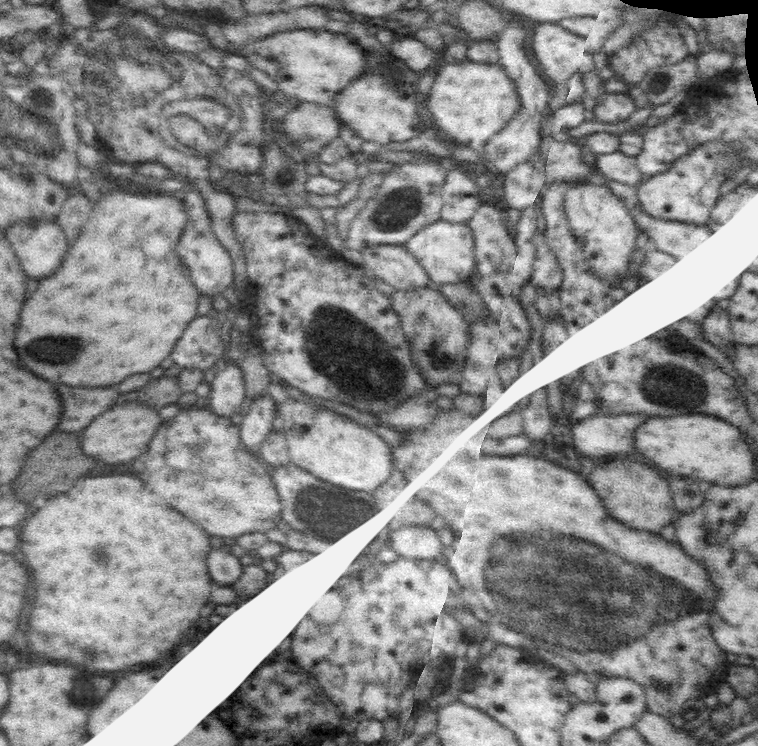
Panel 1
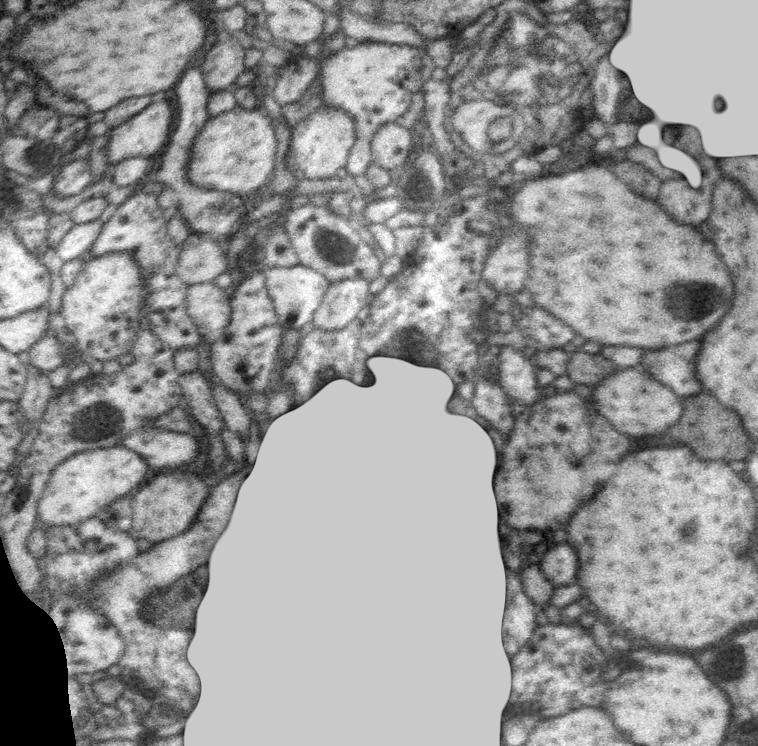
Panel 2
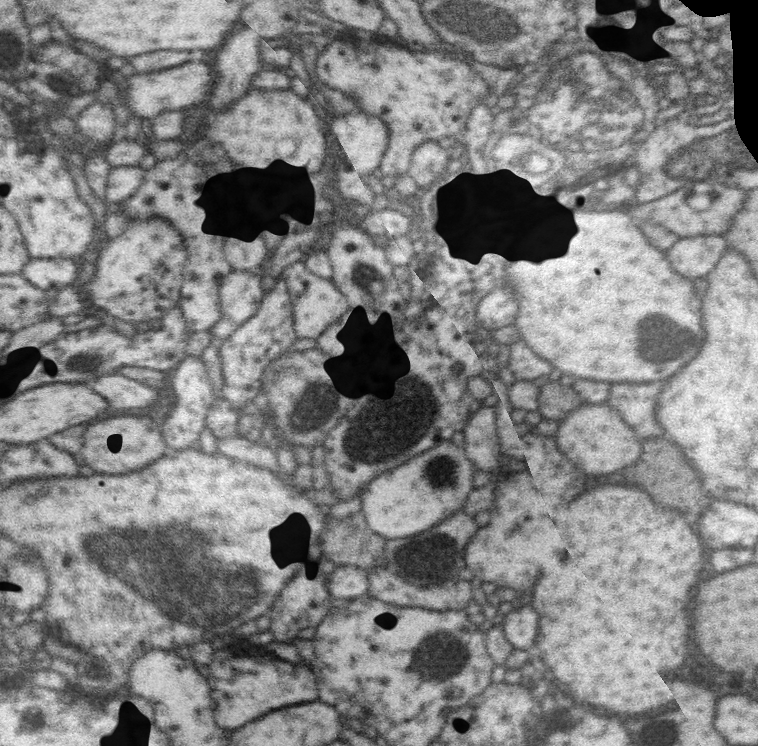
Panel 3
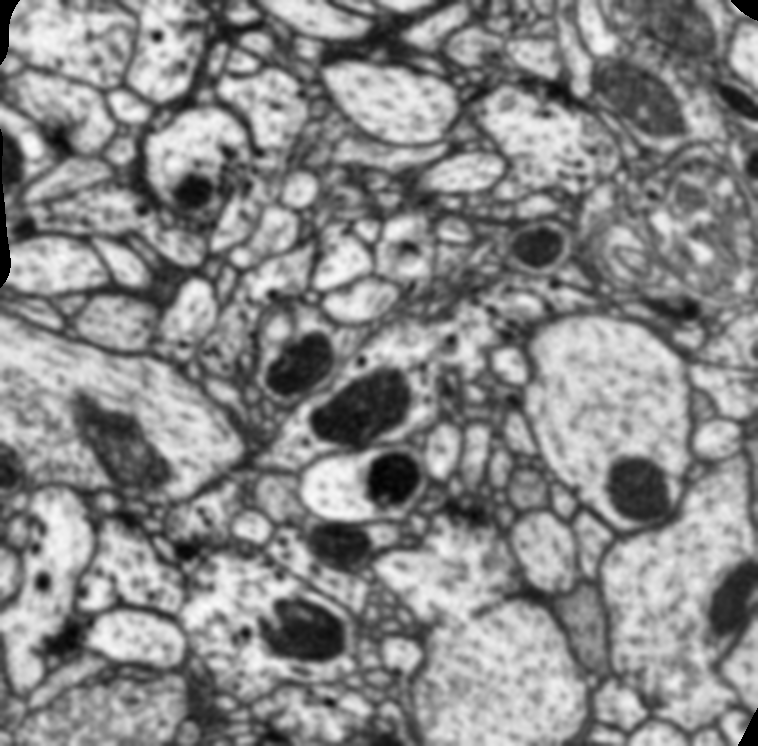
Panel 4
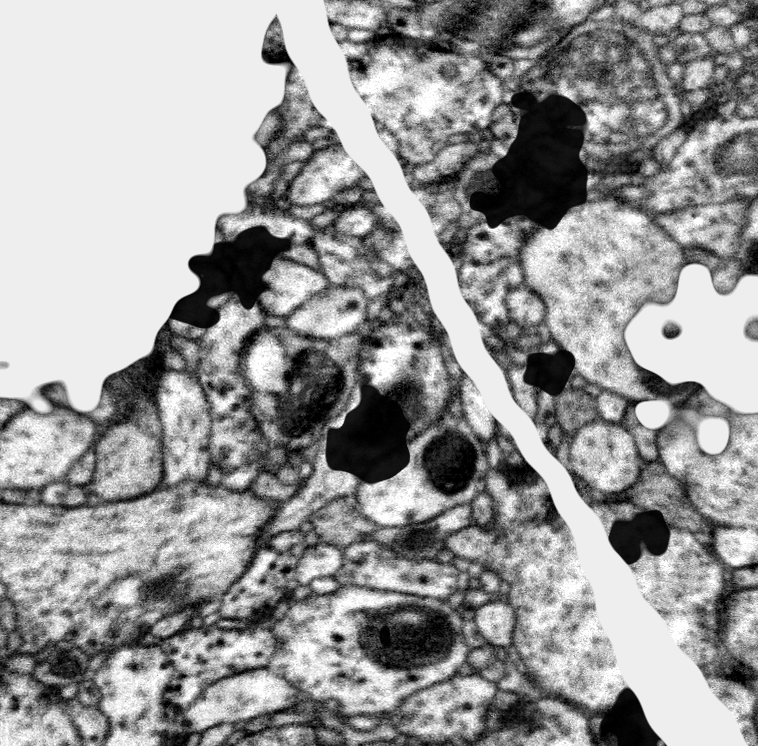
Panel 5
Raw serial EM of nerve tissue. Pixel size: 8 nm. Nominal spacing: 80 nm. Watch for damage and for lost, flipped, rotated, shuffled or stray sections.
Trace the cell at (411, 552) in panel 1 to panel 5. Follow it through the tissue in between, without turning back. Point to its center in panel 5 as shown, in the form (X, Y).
(322, 561)

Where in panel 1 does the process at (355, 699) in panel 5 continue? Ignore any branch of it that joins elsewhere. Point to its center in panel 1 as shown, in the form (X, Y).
(366, 640)

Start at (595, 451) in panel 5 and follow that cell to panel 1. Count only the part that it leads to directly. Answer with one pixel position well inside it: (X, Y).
(118, 436)

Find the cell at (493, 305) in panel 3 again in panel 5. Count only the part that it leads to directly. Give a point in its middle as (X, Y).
(523, 307)

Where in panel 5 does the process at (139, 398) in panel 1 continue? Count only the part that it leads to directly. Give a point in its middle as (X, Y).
(571, 410)

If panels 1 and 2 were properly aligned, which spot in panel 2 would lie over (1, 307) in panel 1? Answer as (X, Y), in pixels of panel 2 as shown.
(744, 241)

